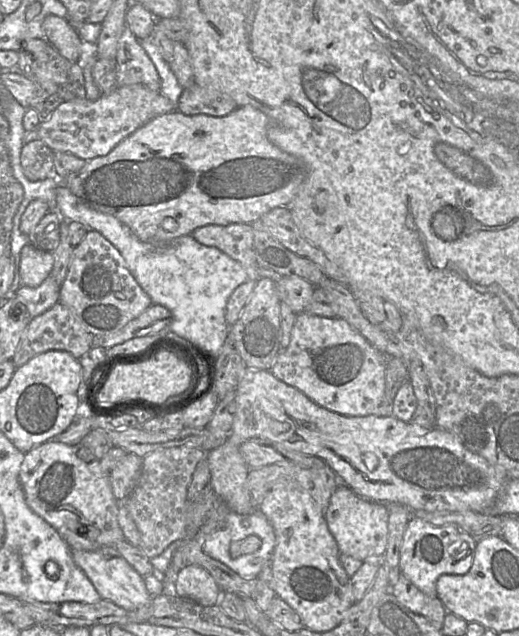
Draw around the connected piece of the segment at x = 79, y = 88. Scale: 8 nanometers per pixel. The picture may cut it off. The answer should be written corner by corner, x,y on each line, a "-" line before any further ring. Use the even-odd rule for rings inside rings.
26,39
17,52
20,72
40,87
41,96
33,109
42,120
49,119
62,103
88,99
83,68
77,62
64,58
46,39

